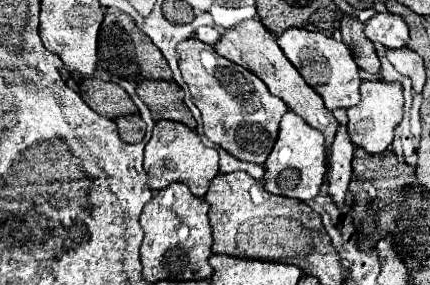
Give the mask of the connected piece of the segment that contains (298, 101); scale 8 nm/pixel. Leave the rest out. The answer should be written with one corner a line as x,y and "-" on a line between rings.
249,19
249,21
241,21
239,25
235,25
231,29
225,29
221,33
221,39
213,45
213,49
221,57
225,57
225,59
229,59
229,61
233,61
233,63
237,63
237,65
253,71
269,87
269,91
273,95
281,97
287,103
287,107
293,109
297,115
301,115
307,123
311,123
311,127
317,127
325,135
327,149
331,147
333,137
335,137
337,127
339,127
337,119
333,117
333,113
329,109
323,107
323,101
319,99
319,95
303,81
303,77
299,75
299,71
279,51
279,45
277,45
275,37
265,29
265,25
261,21

